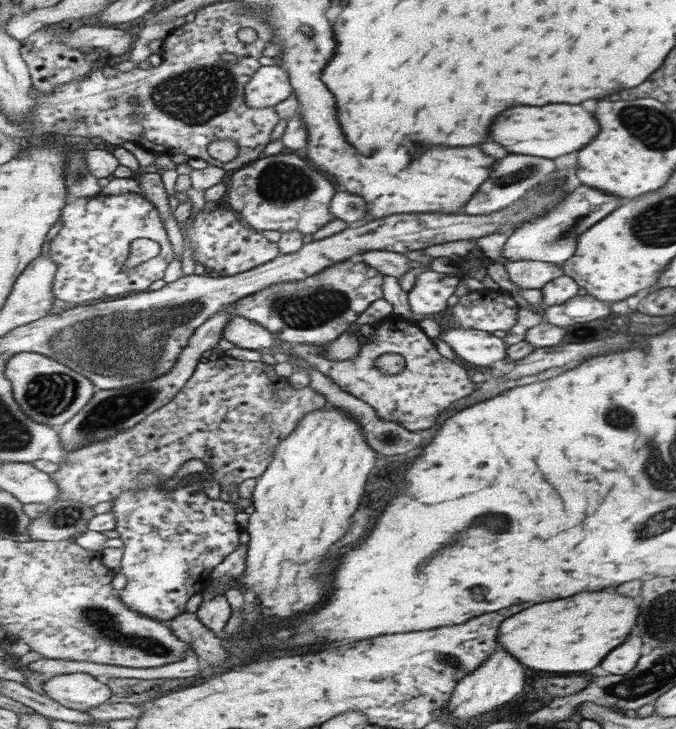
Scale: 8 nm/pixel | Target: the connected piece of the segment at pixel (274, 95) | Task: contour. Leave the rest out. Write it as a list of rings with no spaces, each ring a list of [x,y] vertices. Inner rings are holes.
[[[281,64],[262,66],[246,86],[247,102],[252,108],[271,108],[294,92],[289,71]]]

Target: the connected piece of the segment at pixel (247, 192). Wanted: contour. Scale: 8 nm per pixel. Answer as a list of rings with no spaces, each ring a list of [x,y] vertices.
[[[284,151],[259,158],[231,173],[228,199],[231,210],[240,212],[243,221],[254,230],[277,230],[280,233],[303,232],[305,236],[319,232],[336,218],[331,202],[336,185],[309,160]]]

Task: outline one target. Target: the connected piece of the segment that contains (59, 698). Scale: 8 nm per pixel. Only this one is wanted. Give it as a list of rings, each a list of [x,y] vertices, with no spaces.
[[[83,672],[55,676],[45,681],[43,689],[57,702],[86,713],[105,705],[113,691],[111,685]]]

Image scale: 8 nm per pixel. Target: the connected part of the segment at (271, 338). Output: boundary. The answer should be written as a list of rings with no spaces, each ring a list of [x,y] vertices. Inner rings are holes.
[[[242,316],[231,318],[223,338],[239,348],[256,351],[276,346],[280,341],[266,326]]]

